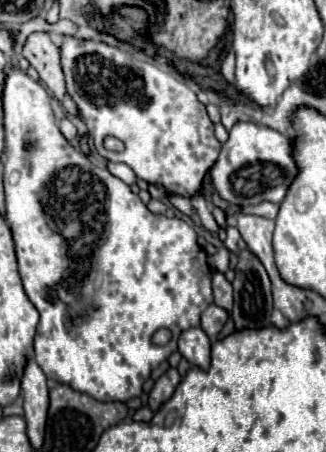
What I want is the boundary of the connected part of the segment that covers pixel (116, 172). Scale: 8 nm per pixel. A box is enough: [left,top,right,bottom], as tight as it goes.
[108,163,136,185]

